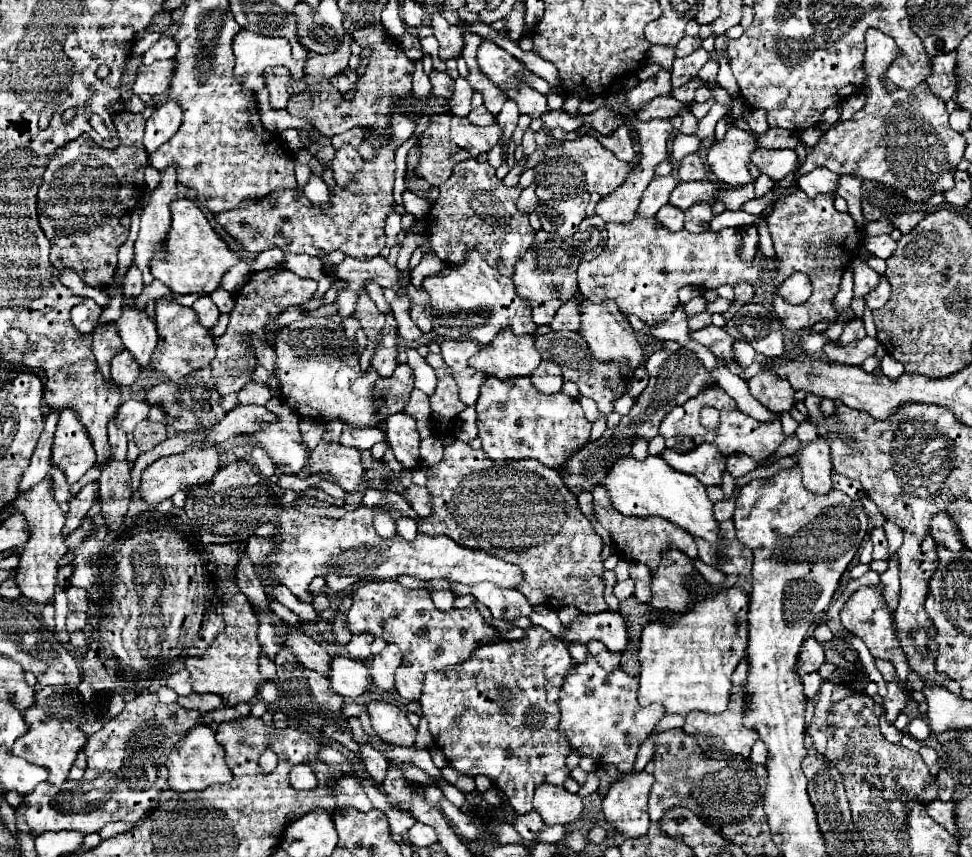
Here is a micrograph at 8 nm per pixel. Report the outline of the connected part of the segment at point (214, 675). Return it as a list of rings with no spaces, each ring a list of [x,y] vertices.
[[[226,543],[218,545],[218,557],[214,559],[216,565],[216,577],[214,583],[222,591],[220,603],[222,603],[222,621],[224,631],[212,641],[212,645],[206,649],[198,661],[194,657],[186,659],[186,669],[192,679],[194,693],[214,693],[222,697],[222,703],[226,707],[236,707],[242,701],[250,701],[258,695],[258,687],[262,685],[262,677],[258,671],[258,657],[260,657],[260,641],[258,641],[258,617],[248,603],[246,595],[236,587],[234,581],[234,565],[238,561],[238,543]]]

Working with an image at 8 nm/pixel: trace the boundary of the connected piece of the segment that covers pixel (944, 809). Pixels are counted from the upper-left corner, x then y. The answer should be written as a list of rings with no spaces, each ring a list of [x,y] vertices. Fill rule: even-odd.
[[[936,799],[936,801],[932,801],[932,803],[926,805],[926,811],[928,811],[928,815],[930,815],[934,821],[938,821],[938,825],[942,825],[948,833],[956,833],[956,827],[954,827],[954,801],[944,803],[944,801]]]

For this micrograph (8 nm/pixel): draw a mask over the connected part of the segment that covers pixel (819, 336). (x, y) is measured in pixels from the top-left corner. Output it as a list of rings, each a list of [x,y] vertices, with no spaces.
[[[814,333],[814,335],[802,335],[798,341],[798,347],[808,355],[814,355],[814,353],[820,353],[826,343],[830,341],[824,337],[824,333]]]

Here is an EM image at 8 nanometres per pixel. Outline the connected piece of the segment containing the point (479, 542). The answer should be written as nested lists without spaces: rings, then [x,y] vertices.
[[[458,439],[452,445],[444,447],[442,461],[427,470],[426,487],[434,501],[434,513],[428,519],[422,519],[422,533],[448,535],[462,547],[482,549],[518,565],[524,575],[524,581],[522,585],[518,585],[518,591],[528,599],[530,605],[548,605],[552,609],[574,605],[582,613],[600,613],[608,609],[600,575],[604,573],[600,557],[604,547],[602,537],[582,515],[576,495],[566,489],[558,471],[544,467],[534,459],[492,461],[482,453],[482,449],[476,451],[468,443],[462,443]]]

